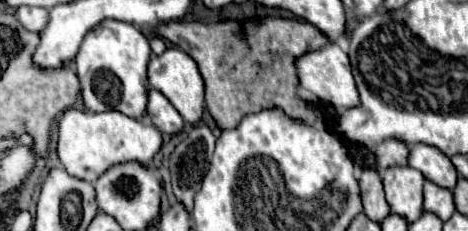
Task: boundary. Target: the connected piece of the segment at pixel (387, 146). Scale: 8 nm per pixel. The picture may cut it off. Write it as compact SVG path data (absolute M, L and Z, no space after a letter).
M386 139L378 145L378 165L380 167L394 167L394 165L406 165L408 163L408 143L400 143L400 139Z

